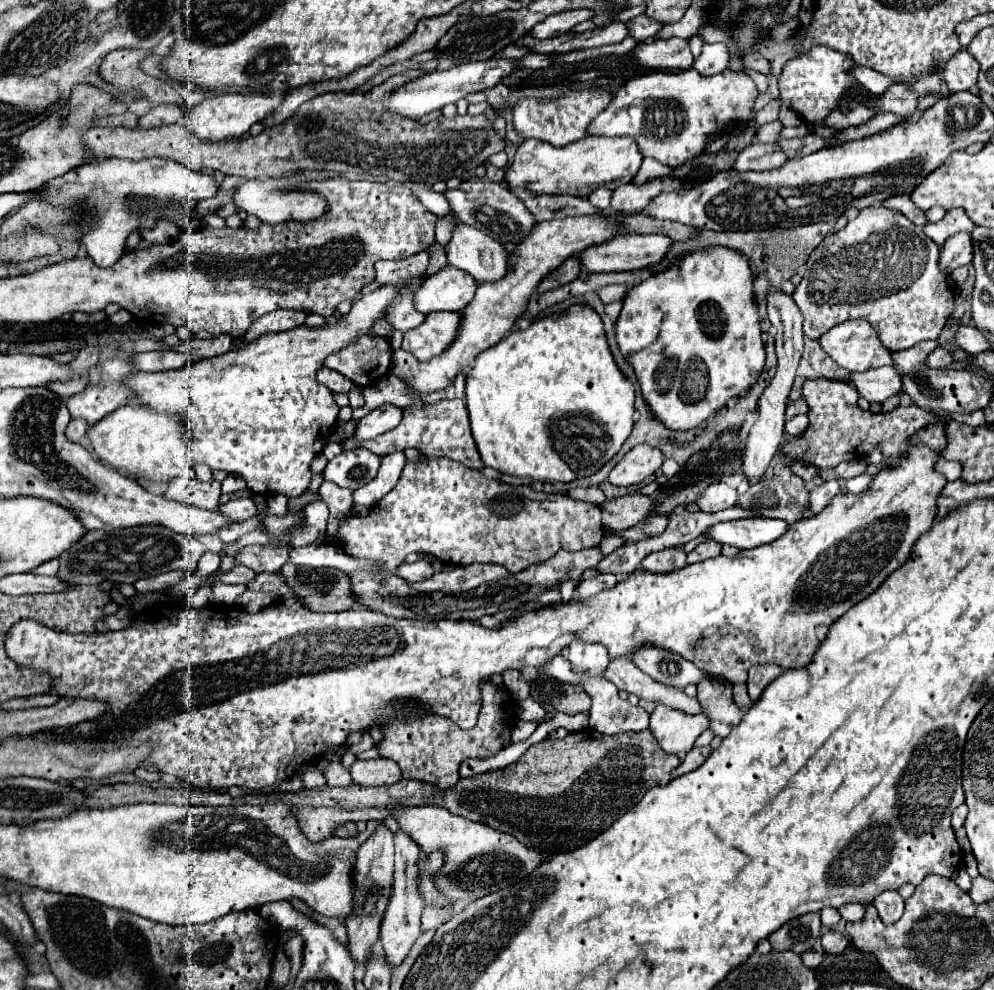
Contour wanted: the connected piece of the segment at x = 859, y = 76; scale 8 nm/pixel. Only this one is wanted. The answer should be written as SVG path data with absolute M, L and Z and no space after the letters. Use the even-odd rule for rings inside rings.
M851 67L851 69L849 69L849 75L853 75L853 77L855 77L869 93L873 93L873 95L883 93L889 85L895 83L895 81L891 81L891 79L885 79L885 75L879 75L877 71L867 69L867 67Z

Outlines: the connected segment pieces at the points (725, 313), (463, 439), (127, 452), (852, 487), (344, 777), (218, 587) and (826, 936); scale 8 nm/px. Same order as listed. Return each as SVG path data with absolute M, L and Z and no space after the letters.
M707 247L683 257L679 265L665 273L641 281L623 299L615 337L621 355L635 371L651 413L673 431L687 431L701 425L711 413L725 407L731 397L739 397L753 387L765 367L765 343L761 341L747 259L727 247Z
M441 399L431 405L405 407L403 421L393 431L379 435L373 443L373 449L377 453L381 453L381 457L391 451L405 451L407 447L415 447L415 449L423 451L427 457L447 457L447 459L459 461L471 469L483 467L479 451L473 443L469 415L467 415L467 407L465 407L463 399Z
M129 403L113 411L113 415L101 419L97 427L87 429L87 437L95 455L117 471L135 477L137 481L171 481L179 477L187 465L187 445L183 423L173 419L169 413L153 413L137 403Z
M869 473L853 477L853 479L847 481L847 491L849 493L861 493L861 491L865 491L871 485L871 481L873 481L873 475L869 475Z
M333 747L325 755L325 759L331 761L329 769L325 771L329 787L349 787L349 785L353 785L353 779L349 775L349 771L341 765L341 755L343 755L343 749L339 749L339 747Z
M215 583L213 585L213 599L215 603L233 605L239 595L247 591L247 585L227 585L227 583Z
M825 931L821 937L821 945L825 953L843 953L845 947L849 945L847 937L837 933L837 931Z

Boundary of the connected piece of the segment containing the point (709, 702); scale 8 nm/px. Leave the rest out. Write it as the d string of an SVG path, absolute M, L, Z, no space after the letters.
M705 677L697 685L699 703L711 719L711 731L719 737L727 737L735 725L743 719L743 711L733 703L733 685L721 679Z

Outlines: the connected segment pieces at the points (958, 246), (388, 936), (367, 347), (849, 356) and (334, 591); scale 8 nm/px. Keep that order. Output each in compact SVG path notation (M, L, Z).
M957 233L947 239L941 249L941 269L951 275L959 265L969 265L973 259L973 241L971 233Z
M397 831L397 835L395 835L395 883L393 883L389 907L387 907L383 923L381 923L381 943L385 949L385 957L391 965L399 965L407 957L411 945L415 943L415 939L421 933L419 919L421 919L421 911L425 909L425 901L417 887L419 859L421 859L421 851L419 851L417 843L413 843L413 839L409 839L409 835L401 835L401 831Z
M363 335L357 339L357 343L349 343L349 347L327 355L323 365L345 375L355 385L365 387L387 375L391 367L391 355L393 353L387 339Z
M865 319L839 323L819 337L819 345L839 367L851 373L893 365L891 351L881 345L875 329Z
M289 561L281 573L293 587L295 597L313 611L345 611L355 605L349 579L339 569L299 567Z

